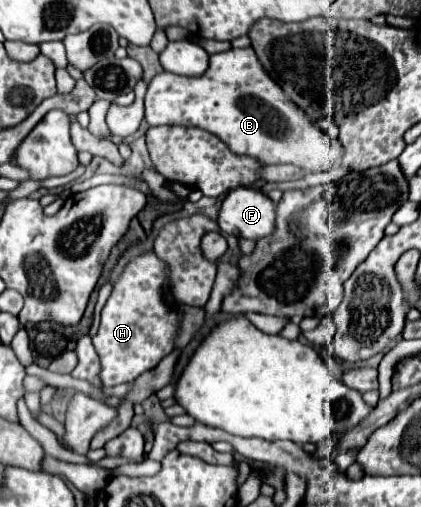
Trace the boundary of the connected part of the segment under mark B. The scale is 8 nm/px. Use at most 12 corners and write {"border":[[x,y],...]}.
{"border":[[251,47],[155,75],[151,127],[201,127],[265,165],[343,153]]}

